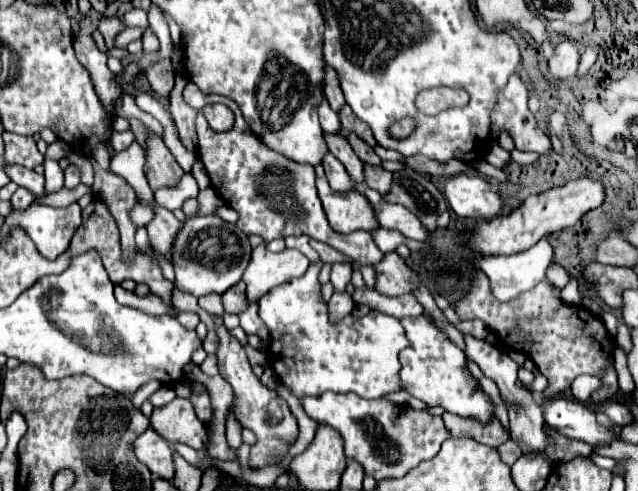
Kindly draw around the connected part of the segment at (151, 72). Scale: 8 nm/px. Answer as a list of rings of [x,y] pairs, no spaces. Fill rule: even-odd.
[[[159,58],[159,60],[153,62],[151,66],[147,66],[145,76],[147,76],[151,88],[153,88],[159,96],[163,96],[163,98],[169,96],[169,90],[173,88],[173,76],[175,76],[173,70],[171,70],[169,58]]]

